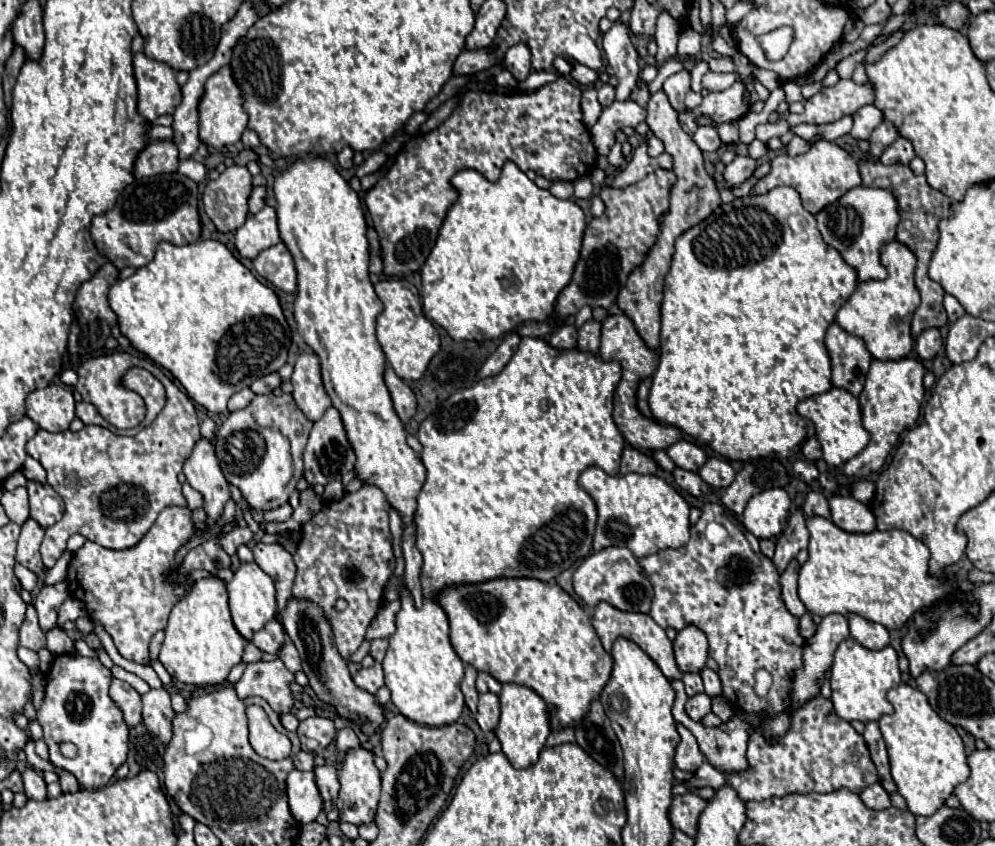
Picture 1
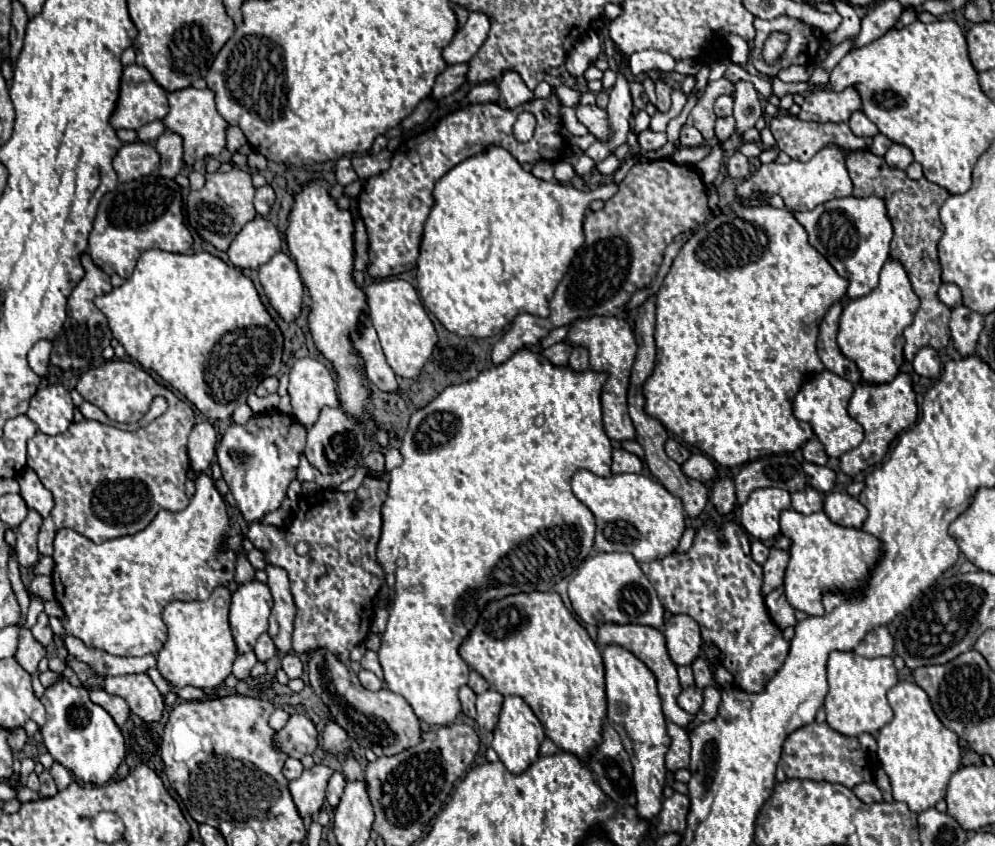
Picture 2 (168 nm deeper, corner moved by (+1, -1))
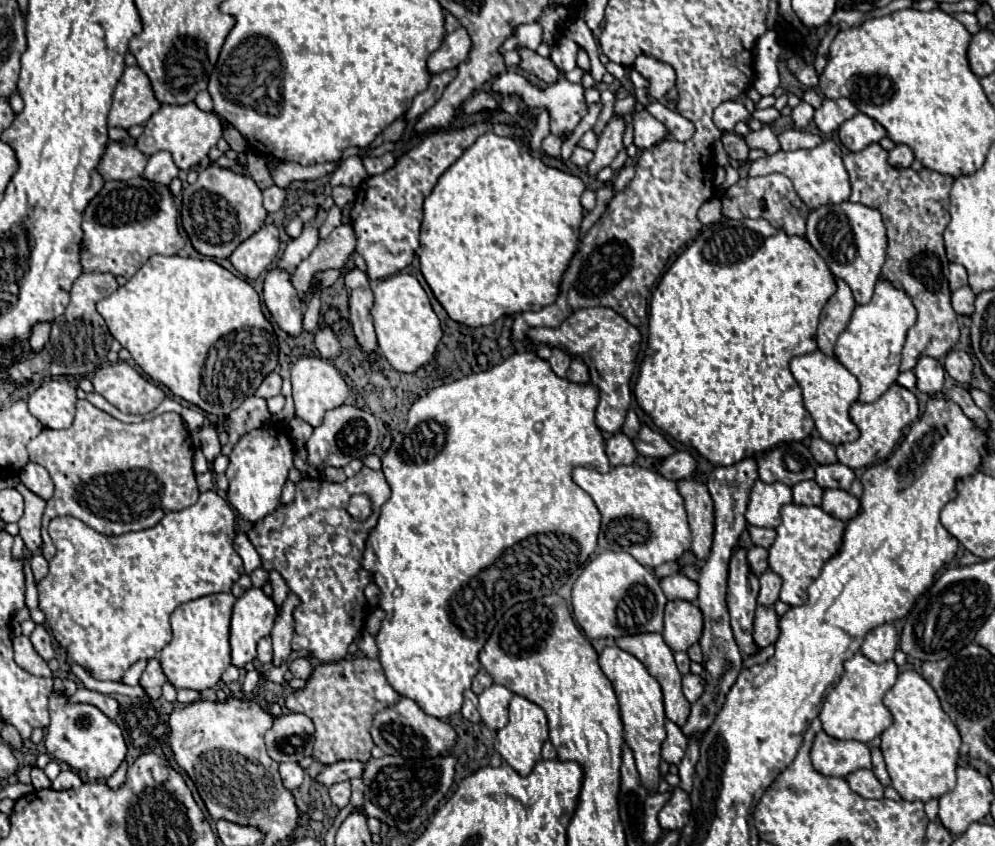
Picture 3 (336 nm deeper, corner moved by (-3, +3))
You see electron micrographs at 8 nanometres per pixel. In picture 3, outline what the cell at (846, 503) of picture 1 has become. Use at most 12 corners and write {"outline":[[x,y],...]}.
{"outline":[[825,489],[821,509],[841,521],[853,519],[859,499]]}

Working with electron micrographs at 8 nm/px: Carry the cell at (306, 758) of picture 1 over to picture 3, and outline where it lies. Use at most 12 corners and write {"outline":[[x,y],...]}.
{"outline":[[299,763],[279,765],[289,791],[301,787],[305,773]]}

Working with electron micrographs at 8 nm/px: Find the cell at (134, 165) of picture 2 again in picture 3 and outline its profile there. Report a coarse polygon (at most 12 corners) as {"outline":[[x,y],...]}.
{"outline":[[107,143],[97,171],[105,181],[139,177],[147,157],[133,143]]}

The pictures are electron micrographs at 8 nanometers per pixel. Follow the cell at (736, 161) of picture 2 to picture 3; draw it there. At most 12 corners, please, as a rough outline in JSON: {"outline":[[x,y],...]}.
{"outline":[[723,133],[721,143],[735,161],[747,161],[749,147],[741,135]]}

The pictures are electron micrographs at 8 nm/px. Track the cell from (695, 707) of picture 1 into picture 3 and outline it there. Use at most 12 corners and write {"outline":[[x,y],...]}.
{"outline":[[683,675],[683,695],[695,703],[703,691],[701,675]]}

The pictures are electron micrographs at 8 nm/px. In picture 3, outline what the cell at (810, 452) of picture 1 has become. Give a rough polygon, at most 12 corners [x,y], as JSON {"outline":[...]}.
{"outline":[[819,439],[809,449],[815,461],[829,465],[837,461],[835,447]]}

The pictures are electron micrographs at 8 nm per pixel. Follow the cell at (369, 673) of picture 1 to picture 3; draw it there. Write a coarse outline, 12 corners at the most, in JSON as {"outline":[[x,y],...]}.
{"outline":[[377,659],[315,667],[285,699],[311,757],[367,763],[377,711],[401,695]]}

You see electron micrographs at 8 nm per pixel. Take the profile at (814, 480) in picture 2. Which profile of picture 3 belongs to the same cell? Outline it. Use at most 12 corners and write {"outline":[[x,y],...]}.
{"outline":[[843,463],[819,465],[815,481],[823,489],[849,491],[855,471]]}

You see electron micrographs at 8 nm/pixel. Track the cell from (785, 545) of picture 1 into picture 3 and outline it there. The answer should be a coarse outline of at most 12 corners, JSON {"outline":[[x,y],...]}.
{"outline":[[767,569],[759,577],[757,603],[773,605],[781,589],[779,575]]}

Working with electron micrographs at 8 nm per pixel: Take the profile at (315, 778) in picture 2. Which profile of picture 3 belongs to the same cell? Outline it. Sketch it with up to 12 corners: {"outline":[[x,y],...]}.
{"outline":[[337,761],[317,775],[317,781],[333,783],[361,777],[363,761]]}

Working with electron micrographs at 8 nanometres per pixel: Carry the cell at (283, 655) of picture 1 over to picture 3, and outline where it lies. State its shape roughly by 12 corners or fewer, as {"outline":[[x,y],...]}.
{"outline":[[297,659],[289,671],[297,679],[307,679],[313,671],[309,659]]}

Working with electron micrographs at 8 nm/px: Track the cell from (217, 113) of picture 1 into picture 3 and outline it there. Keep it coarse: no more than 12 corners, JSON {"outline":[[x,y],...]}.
{"outline":[[163,105],[135,147],[169,151],[189,171],[217,145],[217,113]]}

